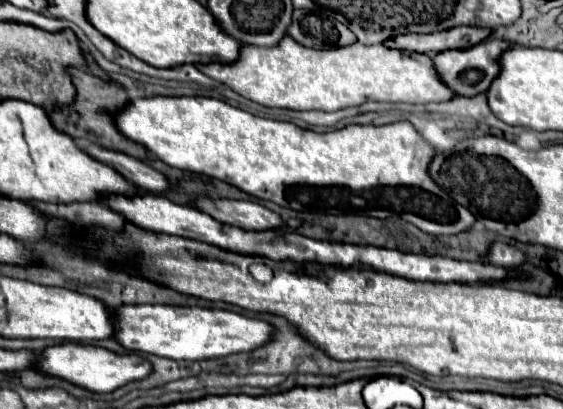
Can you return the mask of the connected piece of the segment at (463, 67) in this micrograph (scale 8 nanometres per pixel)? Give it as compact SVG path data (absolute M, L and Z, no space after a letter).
M489 38L485 42L479 42L477 46L467 48L467 50L445 50L443 54L435 54L433 64L435 64L439 78L443 80L443 84L449 90L453 90L453 94L477 96L477 94L483 94L487 90L487 86L491 86L495 74L499 72L499 54L503 50L507 50L507 46L509 44L503 40Z

